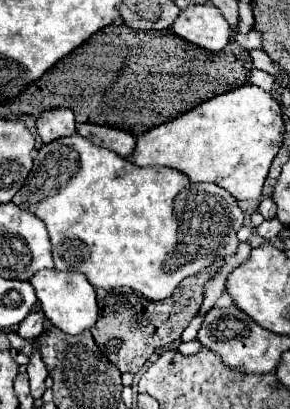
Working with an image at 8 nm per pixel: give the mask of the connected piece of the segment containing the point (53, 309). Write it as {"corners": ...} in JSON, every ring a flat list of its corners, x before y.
{"corners":[[41,269,37,271,29,283,35,289,35,295,39,299,39,305,45,313,45,317,63,333,79,335,83,329,89,329,97,321,97,299,95,299,95,287,87,281,83,273,71,273,71,271,55,271,55,269]]}

